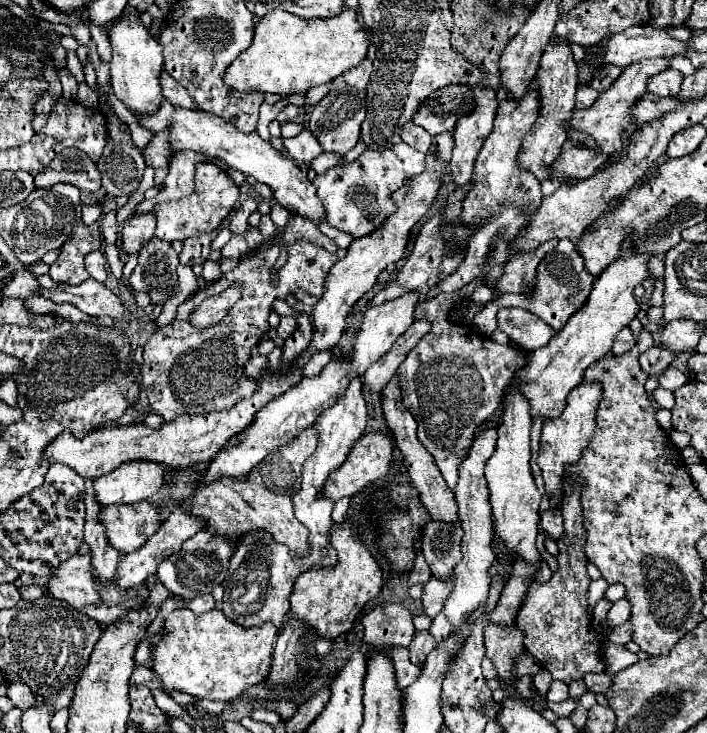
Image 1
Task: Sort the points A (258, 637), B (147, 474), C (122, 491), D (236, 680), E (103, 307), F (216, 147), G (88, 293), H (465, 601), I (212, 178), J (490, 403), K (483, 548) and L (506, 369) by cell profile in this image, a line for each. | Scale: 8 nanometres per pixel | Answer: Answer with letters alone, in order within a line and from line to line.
A D
B C
E G
F
H K
I
J L

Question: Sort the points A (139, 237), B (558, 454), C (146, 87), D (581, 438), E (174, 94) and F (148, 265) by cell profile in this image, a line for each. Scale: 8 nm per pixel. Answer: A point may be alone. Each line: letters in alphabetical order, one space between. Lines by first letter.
A
B D
C
E
F

